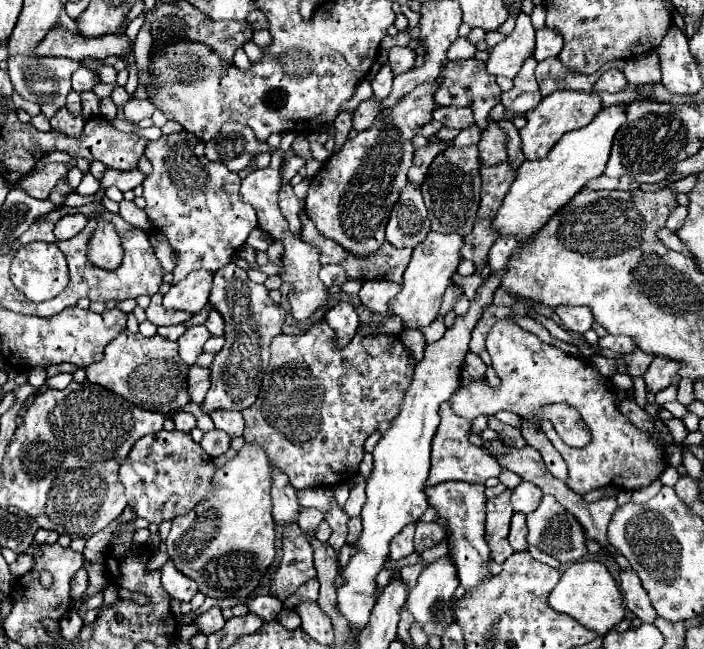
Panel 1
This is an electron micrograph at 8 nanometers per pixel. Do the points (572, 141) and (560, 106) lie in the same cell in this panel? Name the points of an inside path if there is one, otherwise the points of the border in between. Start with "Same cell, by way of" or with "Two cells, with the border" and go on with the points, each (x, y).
Two cells, with the border (524, 159), (540, 160), (546, 158), (551, 148), (567, 132), (587, 126), (595, 117), (595, 114), (602, 110), (602, 108)

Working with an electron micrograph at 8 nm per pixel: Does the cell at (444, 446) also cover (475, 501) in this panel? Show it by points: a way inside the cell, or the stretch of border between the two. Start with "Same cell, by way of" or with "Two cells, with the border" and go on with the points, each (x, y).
Two cells, with the border (425, 490), (431, 488), (431, 486), (436, 486), (437, 484), (442, 484), (448, 481), (463, 481), (468, 483), (484, 484)

